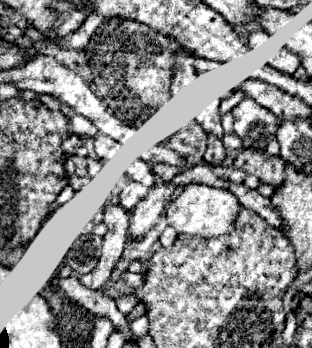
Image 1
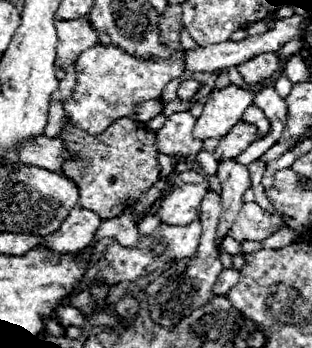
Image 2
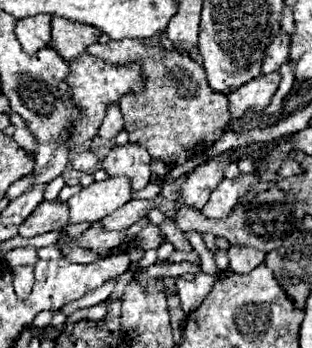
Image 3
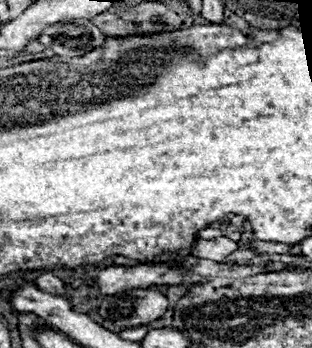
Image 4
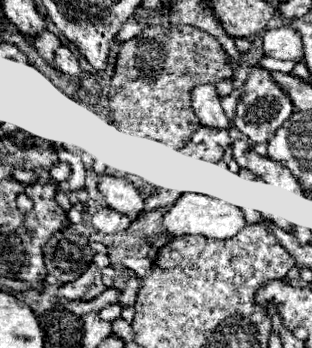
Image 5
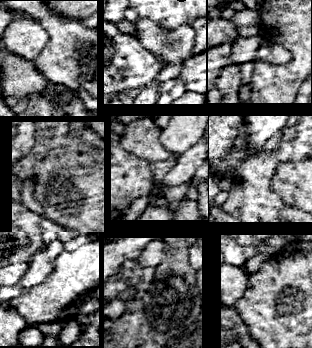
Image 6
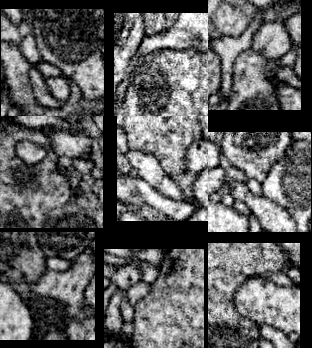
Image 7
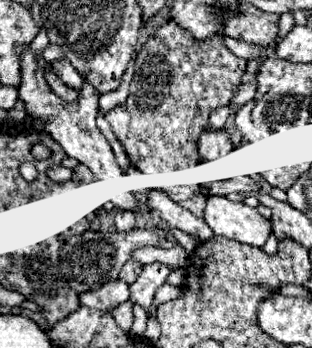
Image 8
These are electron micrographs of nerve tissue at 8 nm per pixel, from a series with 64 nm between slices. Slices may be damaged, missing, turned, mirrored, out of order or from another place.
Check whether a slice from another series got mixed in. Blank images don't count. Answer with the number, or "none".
4

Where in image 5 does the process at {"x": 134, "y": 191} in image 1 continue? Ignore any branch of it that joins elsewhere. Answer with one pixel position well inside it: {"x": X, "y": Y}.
{"x": 107, "y": 221}

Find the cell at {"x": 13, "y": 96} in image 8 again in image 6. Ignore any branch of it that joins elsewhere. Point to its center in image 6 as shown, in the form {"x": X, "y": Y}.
{"x": 33, "y": 337}

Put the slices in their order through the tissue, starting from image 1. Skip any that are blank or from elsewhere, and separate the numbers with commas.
1, 5, 7, 8, 6, 3, 2

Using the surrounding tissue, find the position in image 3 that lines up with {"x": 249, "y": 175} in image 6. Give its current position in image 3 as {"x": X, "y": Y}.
{"x": 143, "y": 272}

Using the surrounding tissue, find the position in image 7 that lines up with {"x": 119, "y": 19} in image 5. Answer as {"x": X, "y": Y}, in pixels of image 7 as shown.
{"x": 125, "y": 40}

